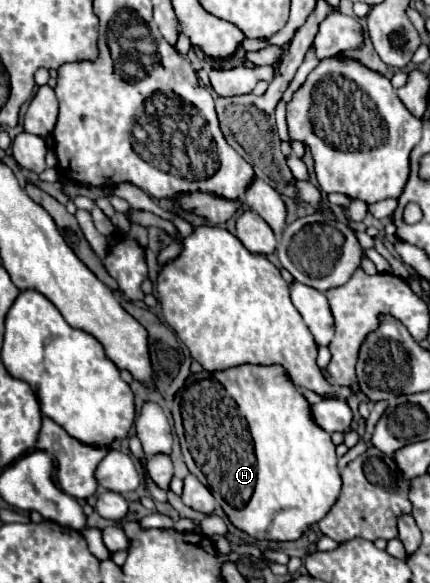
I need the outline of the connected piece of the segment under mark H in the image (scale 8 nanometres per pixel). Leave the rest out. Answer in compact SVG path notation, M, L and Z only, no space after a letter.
M240 365L240 367L232 367L232 369L226 369L226 371L218 371L218 373L212 373L210 377L202 379L202 372L195 375L190 375L186 380L186 389L182 393L182 417L184 417L184 429L186 433L194 433L194 439L198 443L198 451L204 455L204 465L202 465L202 471L208 479L208 487L212 489L214 497L218 501L224 501L226 509L226 517L228 521L244 531L246 535L250 535L252 539L268 539L268 541L296 541L302 537L302 533L306 529L310 529L314 523L318 523L328 511L330 507L336 503L338 495L340 495L342 487L342 479L336 467L338 463L338 457L334 453L334 443L330 439L330 435L316 427L316 423L312 423L310 419L310 405L308 401L302 397L302 393L292 385L292 381L288 379L288 375L284 375L284 369L282 367L262 367L262 365Z

